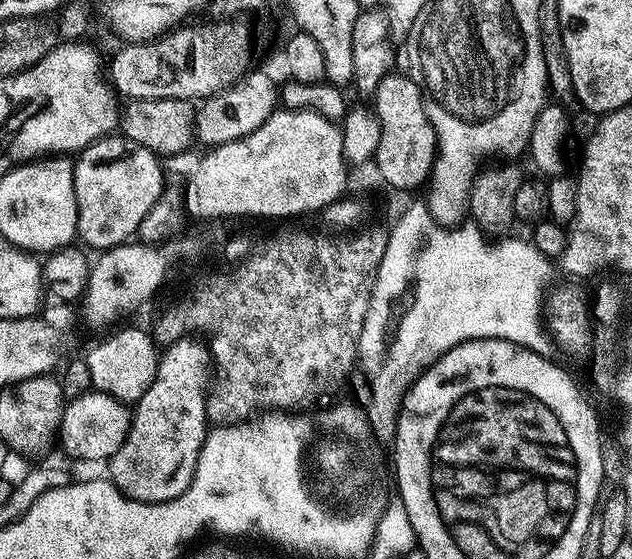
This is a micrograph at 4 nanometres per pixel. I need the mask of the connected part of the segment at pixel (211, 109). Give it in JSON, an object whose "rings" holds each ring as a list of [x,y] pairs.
{"rings":[[[258,69],[253,72],[253,76],[240,78],[218,94],[212,94],[198,107],[195,116],[195,138],[203,141],[204,147],[214,148],[249,136],[249,132],[261,128],[261,124],[269,120],[269,116],[277,109],[279,92],[277,82],[267,74],[270,73]]]}

